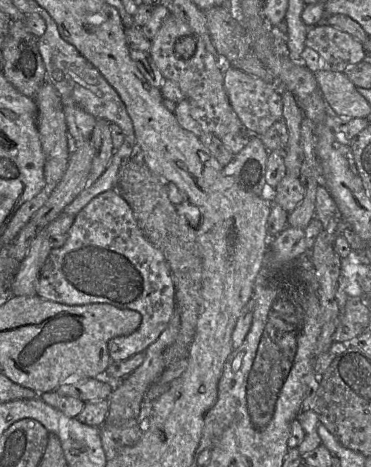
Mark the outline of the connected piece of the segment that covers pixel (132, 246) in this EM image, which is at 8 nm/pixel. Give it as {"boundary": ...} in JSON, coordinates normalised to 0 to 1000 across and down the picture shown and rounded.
{"boundary":[[[310,407],[283,409],[256,424],[251,424],[202,465],[189,493],[181,499],[181,512],[170,527],[159,531],[146,531],[135,537],[105,591],[105,604],[100,615],[100,634],[113,640],[135,642],[143,647],[178,651],[178,653],[232,653],[248,649],[278,649],[296,651],[323,662],[353,662],[372,666],[383,677],[383,690],[377,700],[350,717],[342,719],[315,719],[302,724],[291,732],[291,749],[299,773],[332,773],[358,760],[388,754],[396,745],[415,734],[437,711],[450,702],[466,672],[474,666],[474,627],[472,610],[466,604],[466,593],[461,589],[453,563],[439,546],[439,542],[420,531],[385,501],[377,490],[358,452],[340,428]]]}

